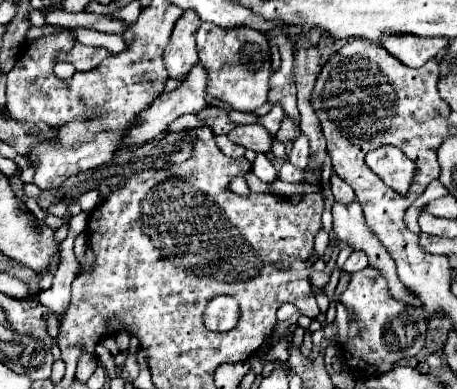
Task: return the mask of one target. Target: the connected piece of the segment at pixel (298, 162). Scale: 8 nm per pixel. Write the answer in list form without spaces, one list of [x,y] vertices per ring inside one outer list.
[[[300,135],[300,137],[294,141],[294,147],[292,147],[288,159],[290,159],[290,163],[292,163],[294,167],[298,167],[298,169],[304,171],[304,167],[306,167],[306,163],[308,163],[308,155],[310,155],[308,139],[304,139],[304,135]]]

